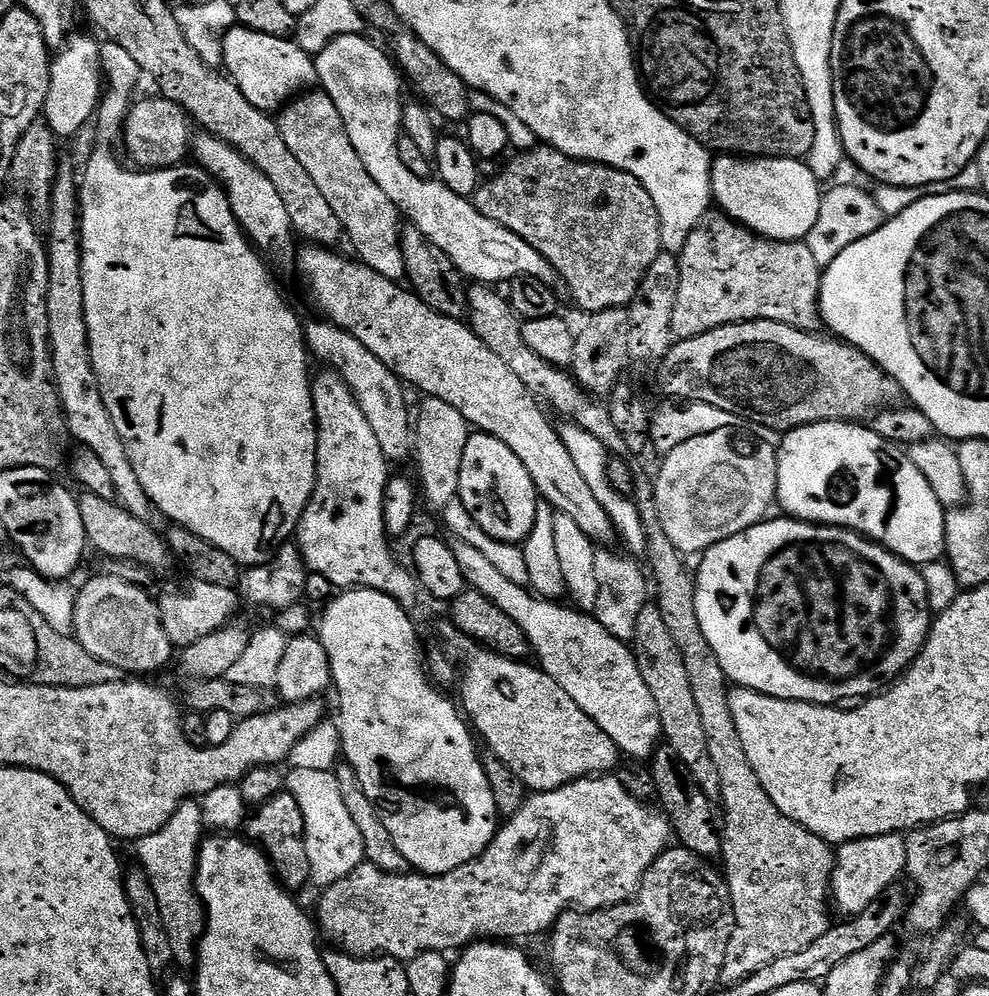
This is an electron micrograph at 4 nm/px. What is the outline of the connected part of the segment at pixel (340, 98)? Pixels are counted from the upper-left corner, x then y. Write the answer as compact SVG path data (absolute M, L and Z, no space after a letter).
M364 34L336 37L329 42L325 49L314 56L316 61L316 79L319 87L328 95L330 102L334 102L334 106L338 106L338 114L342 114L342 122L346 126L346 134L350 134L350 142L354 146L354 150L358 150L358 158L362 158L362 166L366 166L366 174L370 174L370 178L374 178L374 182L378 182L379 188L386 194L386 198L390 198L390 202L394 202L394 206L400 212L401 217L407 223L414 225L418 230L422 230L422 234L426 234L426 238L430 238L430 242L434 242L434 246L438 246L438 250L442 250L442 254L446 254L446 258L450 258L450 262L454 262L454 266L459 270L461 276L469 281L479 282L483 285L500 286L503 280L511 282L518 279L519 276L529 276L530 278L538 278L547 284L555 285L558 280L555 270L550 266L550 262L546 262L546 258L542 258L542 254L538 254L538 250L534 250L534 246L530 246L530 242L518 238L518 234L506 230L506 226L502 226L498 222L483 216L469 197L454 194L454 190L450 190L445 184L441 184L439 179L429 178L423 180L414 174L410 174L410 170L406 170L406 166L402 166L402 158L398 158L398 142L396 141L402 135L402 121L404 118L404 104L402 99L400 100L402 73L396 67L392 56L383 47L380 49L378 45L371 44L366 37L367 35Z

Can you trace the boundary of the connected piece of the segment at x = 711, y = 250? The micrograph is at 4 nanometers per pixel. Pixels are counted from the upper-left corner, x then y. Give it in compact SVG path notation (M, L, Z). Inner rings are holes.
M712 214L686 238L686 246L678 254L680 261L680 281L678 282L678 302L674 302L674 322L672 323L672 334L676 340L694 338L698 334L706 334L718 326L727 324L741 324L747 320L769 320L770 322L782 322L786 326L794 326L803 332L816 332L822 324L822 317L818 311L818 297L820 295L820 278L822 267L814 260L810 252L810 246L798 240L768 240L764 236L758 236L755 232L737 224L723 214Z

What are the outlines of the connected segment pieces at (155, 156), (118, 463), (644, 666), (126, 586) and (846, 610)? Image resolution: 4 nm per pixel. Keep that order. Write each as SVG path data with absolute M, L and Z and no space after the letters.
M152 94L149 100L138 100L129 107L122 129L123 155L132 159L131 167L136 170L155 170L183 165L187 161L184 159L189 159L194 139L194 124L188 113L182 110L182 106L159 94Z
M61 163L56 174L56 183L52 186L52 199L50 201L52 213L48 216L48 236L46 232L46 247L48 249L48 301L46 310L48 311L48 344L52 348L52 377L56 380L56 389L60 395L60 405L64 408L64 417L68 423L68 435L79 447L94 450L98 454L98 459L106 466L106 471L110 473L110 478L114 482L116 491L116 500L121 508L125 508L134 518L142 518L151 521L154 516L152 499L142 490L142 482L138 482L138 474L134 474L134 468L130 466L130 458L126 454L126 448L122 446L122 438L118 438L118 430L114 430L114 418L110 418L110 410L106 410L106 402L102 402L102 390L98 386L98 378L94 374L94 366L90 358L90 346L88 345L88 331L86 330L86 310L84 309L84 287L82 286L82 254L80 253L80 198L78 195L78 184L74 179L72 181L72 168L68 164Z
M645 603L642 614L638 614L638 626L636 627L636 638L634 641L634 655L636 665L642 674L642 682L650 690L654 697L654 706L658 706L658 718L660 719L660 731L667 747L682 758L686 770L691 774L692 779L708 794L715 793L718 785L716 782L716 771L714 762L710 762L710 750L706 746L706 734L702 731L702 716L698 714L698 702L694 702L694 690L690 686L690 674L686 674L686 666L674 638L670 638L670 629L662 619L662 614L656 608L655 603Z
M111 574L96 576L76 594L76 609L72 623L76 641L94 658L102 658L110 666L114 666L122 674L144 674L140 672L156 672L168 664L168 659L174 653L174 646L162 626L160 610L155 599L144 593L145 589L128 580L123 580Z
M783 518L784 520L765 519L742 534L734 534L699 557L700 569L695 569L696 593L694 610L698 614L698 626L708 643L708 649L720 664L725 677L733 685L749 688L774 698L801 700L807 704L836 706L840 700L856 702L861 698L871 698L881 690L887 689L903 673L904 669L916 659L928 639L930 609L928 607L926 586L921 569L914 564L900 560L881 544L868 537L853 532L850 528L830 528L826 524L807 524L804 520Z

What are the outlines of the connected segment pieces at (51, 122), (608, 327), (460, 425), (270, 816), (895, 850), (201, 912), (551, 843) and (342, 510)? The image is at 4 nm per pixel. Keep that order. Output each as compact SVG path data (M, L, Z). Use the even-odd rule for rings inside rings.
M88 36L67 37L63 48L55 53L52 60L50 86L46 94L43 123L47 124L57 138L76 136L98 111L102 95L102 69L100 66L100 44Z
M627 307L611 308L591 313L588 320L576 332L574 342L574 362L570 372L577 383L587 393L596 398L604 398L621 383L624 367L630 364L628 358L628 331L630 330L630 314Z
M429 396L421 401L420 413L417 411L414 416L414 461L420 471L419 487L423 499L425 496L436 510L443 510L460 491L462 454L466 450L470 425L458 410L454 410L454 406L446 406L446 402L438 398Z
M286 790L279 792L274 798L259 805L247 817L246 836L258 848L264 849L272 862L272 870L276 879L289 890L297 890L309 883L310 862L306 854L306 838L304 837L304 819L298 802Z
M891 832L881 836L867 836L861 840L847 840L839 845L834 852L834 863L832 866L832 883L830 885L830 900L841 912L841 917L851 918L862 914L870 902L874 902L878 897L897 883L899 876L903 877L906 872L906 846L907 839L901 833Z
M189 798L178 806L162 830L143 836L134 844L136 856L140 859L137 860L139 867L150 878L150 886L154 886L161 907L163 929L169 935L170 950L174 955L172 961L179 969L191 969L195 965L196 950L207 924L204 904L196 892L196 864L200 860L200 845L205 832L199 803Z
M615 775L586 776L582 780L575 780L558 790L538 792L529 795L521 808L513 816L507 817L499 825L496 837L490 842L490 846L474 862L466 862L466 866L458 866L458 870L450 870L445 876L425 876L423 874L401 874L398 872L383 872L370 863L363 863L346 878L334 882L329 888L323 889L320 895L320 920L318 916L318 928L329 940L329 945L335 946L339 951L348 953L349 956L371 958L373 956L390 956L394 960L407 962L413 960L423 952L447 953L448 948L463 950L469 944L477 940L488 942L493 938L507 938L512 942L520 942L523 936L536 936L539 932L547 933L555 924L563 912L583 910L585 912L597 912L600 908L613 908L615 904L625 904L627 900L637 895L640 879L646 874L646 870L669 847L673 839L672 828L668 824L668 817L663 811L649 806L645 801L636 800L618 782Z
M324 370L320 377L312 380L312 405L316 411L316 485L294 533L300 558L309 573L328 578L333 589L369 588L389 596L401 606L407 605L407 600L418 592L418 584L413 573L392 557L388 549L390 537L384 526L384 491L390 479L390 462L382 454L374 430L370 430L370 422L366 422L366 414L362 414L339 374Z

